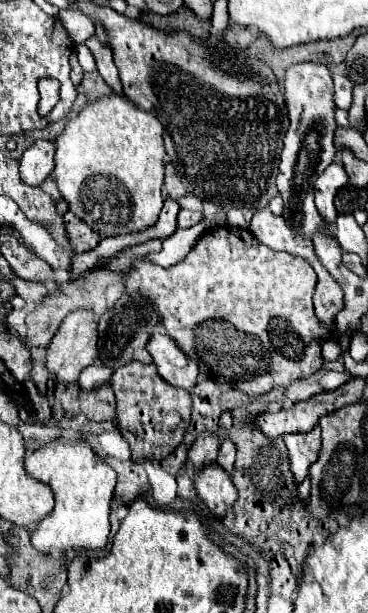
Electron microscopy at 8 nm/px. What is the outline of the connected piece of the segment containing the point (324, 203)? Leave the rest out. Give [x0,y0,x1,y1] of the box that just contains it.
[315,161,347,223]

